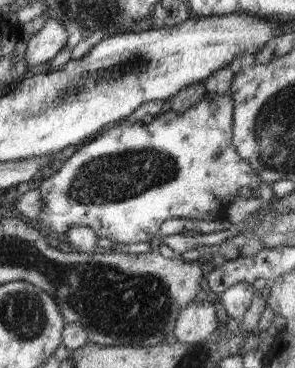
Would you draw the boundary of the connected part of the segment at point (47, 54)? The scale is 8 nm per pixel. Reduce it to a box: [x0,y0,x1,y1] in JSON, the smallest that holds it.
[25,17,67,67]

